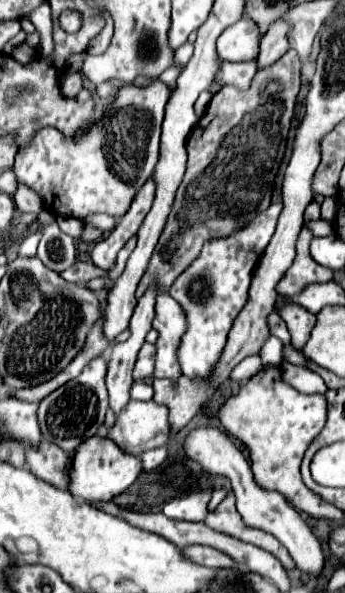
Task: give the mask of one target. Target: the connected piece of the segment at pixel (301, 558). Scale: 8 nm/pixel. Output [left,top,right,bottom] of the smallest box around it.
[183,425,325,575]

